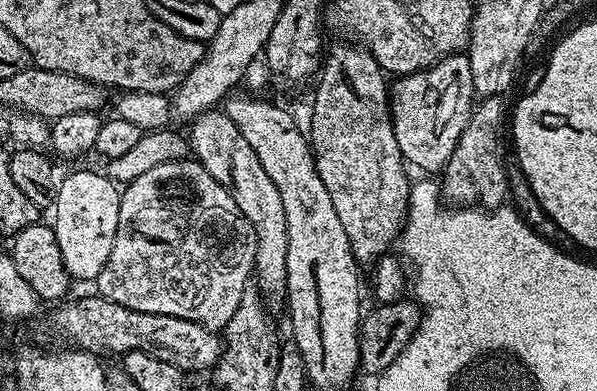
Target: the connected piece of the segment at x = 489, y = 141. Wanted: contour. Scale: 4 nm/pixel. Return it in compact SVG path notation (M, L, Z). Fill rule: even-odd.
M504 96L482 98L462 126L459 143L451 159L442 170L440 190L444 200L451 205L480 203L485 209L500 208L506 201L507 173L503 165L503 121L507 119ZM506 111L506 113L505 113Z

